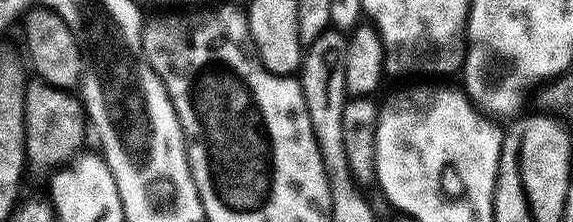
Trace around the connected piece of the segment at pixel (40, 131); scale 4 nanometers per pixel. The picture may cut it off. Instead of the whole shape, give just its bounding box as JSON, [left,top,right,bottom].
[24,80,88,171]

